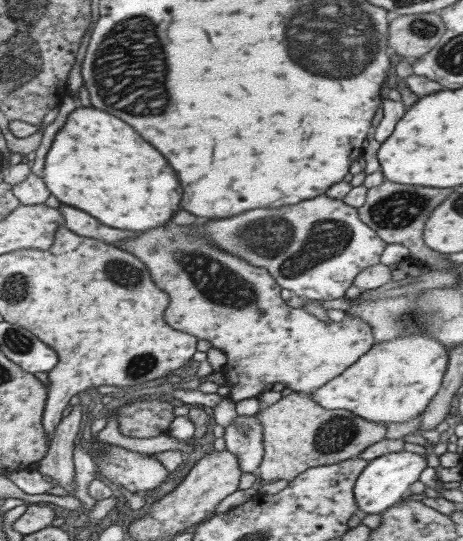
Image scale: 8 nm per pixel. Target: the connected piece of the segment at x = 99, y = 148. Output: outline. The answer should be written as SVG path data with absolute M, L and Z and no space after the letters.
M77 104L67 115L63 127L55 134L46 153L42 172L42 182L55 199L89 213L107 227L145 231L165 225L179 209L181 187L167 161L163 161L163 157L151 145L147 145L127 123L91 106L81 107Z

